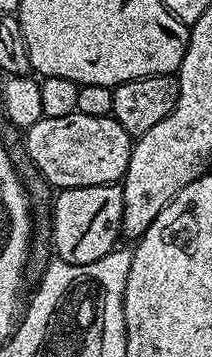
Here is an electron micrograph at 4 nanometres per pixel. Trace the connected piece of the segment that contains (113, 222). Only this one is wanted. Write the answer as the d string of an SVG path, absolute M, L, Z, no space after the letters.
M118 184L63 188L53 197L53 204L52 248L58 251L57 259L91 264L114 251L122 230L122 189Z

